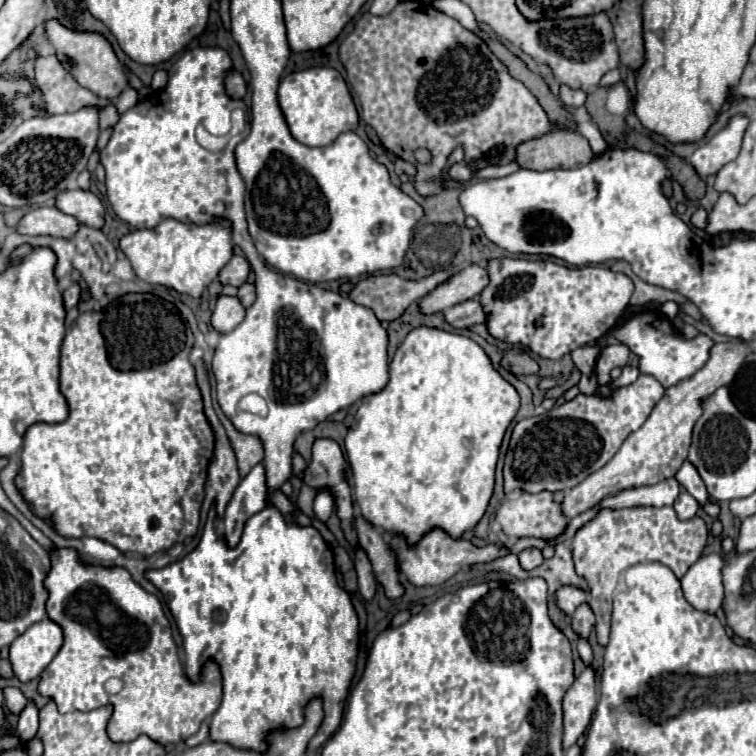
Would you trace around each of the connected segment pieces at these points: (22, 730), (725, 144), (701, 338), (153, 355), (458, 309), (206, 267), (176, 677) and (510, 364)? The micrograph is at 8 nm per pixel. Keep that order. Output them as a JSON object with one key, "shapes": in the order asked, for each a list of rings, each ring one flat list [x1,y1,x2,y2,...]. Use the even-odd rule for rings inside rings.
{"shapes":[[[33,700,27,702,27,706,21,710,19,714,19,724,17,724,17,732,21,736,21,742,27,742,29,738,35,738,37,734,37,724,39,724,39,718,37,718,37,706]],[[735,114,717,134,713,134,707,140,707,144,699,146,693,152,689,162,697,168,701,178,707,178,709,174,717,174,727,162,737,158,747,126,749,126,749,118,745,114]],[[639,312,631,320,627,320,623,326,619,326,613,336,629,348,639,358,639,372,649,374,655,380,661,382,663,388,675,386,681,380,693,376,697,370,701,370,709,358,709,352,713,348,713,340,705,334,697,334,695,338,681,336,669,322,669,318,663,312]],[[123,294,119,298,119,306,111,304,101,312,83,312,79,314,79,318,73,322,73,326,67,330,67,336,63,340,63,348,61,348,61,392,65,394,67,398,67,406,69,406,69,416,65,422,61,424,31,424,25,432,25,438,23,438,23,448,21,448,21,470,19,474,15,476,15,486,17,490,21,492,25,504,31,508,31,512,39,518,43,518,45,522,53,524,55,532,65,536,65,538,83,538,83,536,93,536,93,538,99,538,103,542,109,542,113,544,115,548,119,548,121,552,137,552,141,556,151,556,155,552,161,552,161,550,169,550,175,542,183,542,187,536,193,536,197,532,197,526,199,526,199,510,201,510,201,502,203,502,203,486,205,486,205,478,207,478,207,464,213,456,213,430,203,414,203,400,201,400,201,392,197,388,197,382,195,382,195,368,191,366,189,362,189,352,191,352,191,346,193,346,193,334,189,330,189,326,185,324,179,308,173,304,173,302,167,302,155,294]],[[467,300,445,310,445,320,455,328,469,328,473,324,485,324,487,312,479,300]],[[167,218,153,230,129,232,121,238,119,246,141,280,173,288,181,294,191,294,193,298,201,296,233,256,231,224,223,218,207,224,185,224,175,218]],[[53,550,51,552,51,570,45,578,45,586,49,590,47,614,53,622,57,622,65,632,65,642,53,662,43,670,39,692,45,698,53,698,59,712,65,714,69,710,89,712,101,708,105,704,113,704,113,716,109,720,107,732,111,740,131,742,139,734,147,734,159,744,175,744,193,736,201,722,209,718,221,702,221,672,217,662,207,660,201,668,199,680,191,682,177,656,177,646,171,634,169,620,163,614,163,606,157,596,149,594,137,582,133,582,131,574,125,568,101,568,101,566,83,566,77,560,75,550],[81,592,91,592,91,606,87,606,81,598],[109,678,119,678,123,682,123,690,119,694,107,694,103,684]],[[521,348,507,350,501,364,503,364,503,368,507,368,509,372,513,372,517,376,527,376,527,374,537,374,539,372,539,364]]]}

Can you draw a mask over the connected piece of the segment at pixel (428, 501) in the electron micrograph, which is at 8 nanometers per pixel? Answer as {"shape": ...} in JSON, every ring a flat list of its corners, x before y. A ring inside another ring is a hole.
{"shape":[[427,326,413,328,405,336,403,344,397,348,397,352,389,364,389,384,381,392,369,394,361,400,359,410,355,414,355,422,351,424,351,428,345,436,345,454,349,460,351,474,353,474,355,502,361,508,361,514,373,526,379,526,383,532,385,532,385,528,393,528,393,532,405,532,405,536,409,536,409,540,417,540,417,536,421,536,421,532,425,532,425,528,445,528,445,532,449,532,453,538,461,538,461,534,465,530,471,530,487,510,495,484,495,464,499,458,499,446,503,442,505,430,509,428,509,424,513,422,517,412,519,412,517,390,493,368,489,356,477,342,473,342,467,336,451,334,451,332,437,330,437,328,427,328]]}

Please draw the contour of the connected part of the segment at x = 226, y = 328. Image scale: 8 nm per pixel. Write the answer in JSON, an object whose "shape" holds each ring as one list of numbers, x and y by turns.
{"shape":[[219,294,217,296,217,306,213,310,211,324,217,332,231,332,241,320,245,318,245,308,241,306,239,298]]}

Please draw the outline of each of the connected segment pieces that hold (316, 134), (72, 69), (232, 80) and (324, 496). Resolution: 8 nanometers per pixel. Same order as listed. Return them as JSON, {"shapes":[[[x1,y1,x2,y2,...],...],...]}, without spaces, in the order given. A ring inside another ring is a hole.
{"shapes":[[[307,68,289,74,279,84,277,100,293,138,305,146,325,146,331,144,341,132,357,130,359,116,353,98,335,68]],[[51,18,45,22,45,36,47,42,55,48,55,56,65,66,65,70,87,90,91,90,95,96,103,100,115,100,123,88,127,86,127,76,123,72,121,62,117,60,111,44,103,34,87,32,87,30,71,30,63,26,57,18]],[[233,72,233,74,227,78,227,92,233,94,233,96,239,96,239,98,245,96,247,90,245,90,245,80,241,78,241,74]],[[319,488,317,494,315,494,315,500,313,500,313,512,315,516,325,522,331,512,333,512,333,506,335,506,335,500,333,500,333,494,327,490,327,488]]]}

